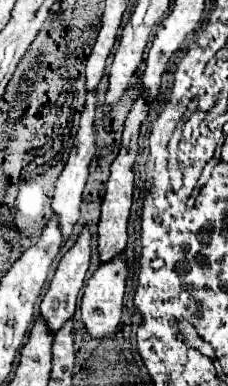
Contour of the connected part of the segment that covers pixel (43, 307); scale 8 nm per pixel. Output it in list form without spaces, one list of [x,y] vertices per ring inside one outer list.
[[[88,226],[82,230],[78,242],[64,254],[50,286],[48,286],[48,292],[44,294],[42,298],[42,304],[40,304],[40,316],[42,320],[46,322],[48,326],[48,334],[56,334],[66,320],[70,320],[76,312],[76,300],[78,300],[78,292],[84,284],[84,276],[86,276],[86,270],[88,270],[88,264],[90,264],[90,230]]]

